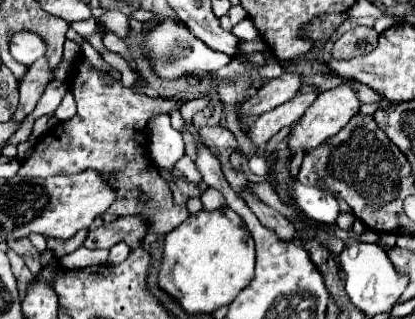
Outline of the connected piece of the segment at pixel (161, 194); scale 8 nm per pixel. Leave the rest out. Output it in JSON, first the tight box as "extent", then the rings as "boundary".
{"extent":[17,59,189,235],"boundary":[[[87,59],[77,61],[75,71],[71,75],[71,87],[73,87],[73,95],[75,95],[75,103],[77,103],[77,113],[59,123],[59,127],[53,127],[51,131],[47,131],[45,137],[41,137],[29,157],[21,163],[17,175],[27,177],[27,175],[53,175],[53,173],[81,173],[85,169],[93,169],[97,171],[117,193],[117,201],[111,203],[109,213],[115,217],[125,217],[125,215],[139,215],[141,209],[145,209],[147,213],[151,213],[147,207],[143,207],[137,197],[141,193],[147,193],[153,207],[159,207],[159,219],[145,219],[147,223],[147,233],[157,233],[157,235],[165,235],[171,229],[175,229],[181,221],[185,221],[189,217],[187,207],[185,205],[175,205],[173,197],[171,197],[171,189],[167,185],[167,181],[159,175],[159,171],[151,165],[149,153],[147,153],[147,123],[151,117],[161,115],[161,113],[171,113],[173,109],[179,107],[181,101],[165,101],[165,99],[151,99],[147,95],[137,95],[133,93],[133,89],[127,89],[121,85],[121,81],[115,81],[113,85],[105,85],[103,83],[103,71],[95,69]]]}

